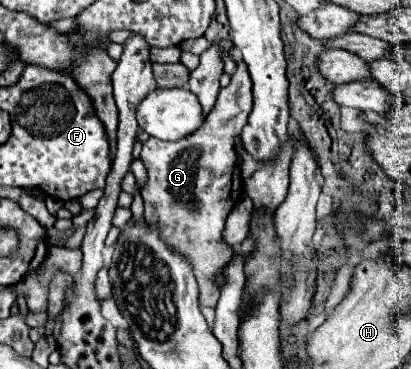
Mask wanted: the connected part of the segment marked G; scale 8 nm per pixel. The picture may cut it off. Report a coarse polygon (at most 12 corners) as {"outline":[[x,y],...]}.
{"outline":[[241,62],[199,132],[141,150],[145,220],[215,308],[225,220],[243,194]]}

